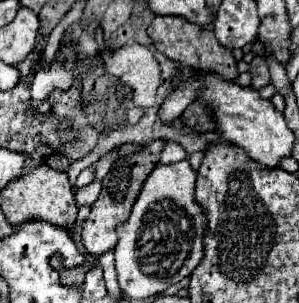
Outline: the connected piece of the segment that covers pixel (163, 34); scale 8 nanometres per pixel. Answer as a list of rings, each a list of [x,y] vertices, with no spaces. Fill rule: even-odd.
[[[155,16],[149,30],[149,38],[153,40],[155,48],[163,52],[169,60],[175,60],[187,68],[193,68],[197,72],[215,72],[227,82],[235,82],[239,76],[237,60],[233,58],[233,52],[229,48],[223,48],[211,28],[203,28],[197,24],[191,24],[189,20],[183,22],[181,16]]]

